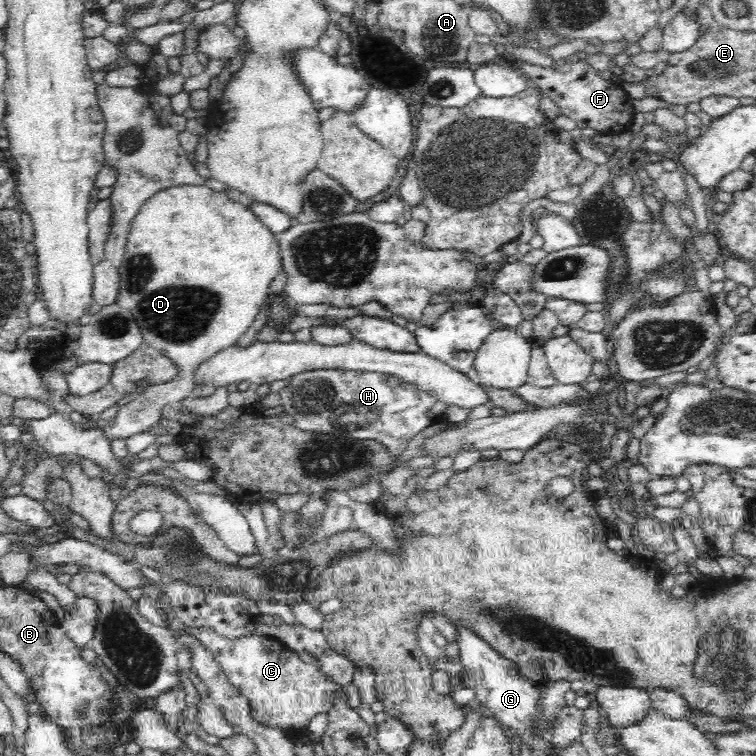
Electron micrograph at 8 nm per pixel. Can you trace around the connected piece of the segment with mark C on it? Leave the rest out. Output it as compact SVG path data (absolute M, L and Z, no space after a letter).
M188 630L189 638L199 642L211 652L221 674L235 686L240 696L249 702L253 722L263 728L277 728L293 741L299 742L306 735L306 728L318 714L327 714L334 704L340 685L328 682L312 664L304 662L299 654L270 638L250 636L226 640L211 630Z

